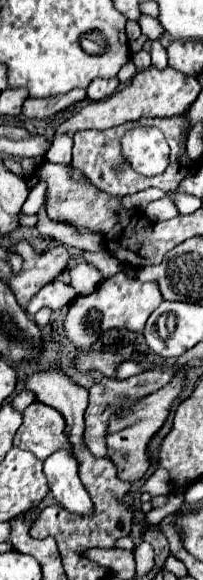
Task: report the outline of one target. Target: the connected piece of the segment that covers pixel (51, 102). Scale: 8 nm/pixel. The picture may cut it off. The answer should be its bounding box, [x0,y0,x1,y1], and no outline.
[23,89,85,119]

